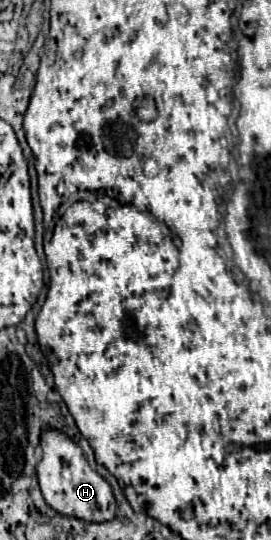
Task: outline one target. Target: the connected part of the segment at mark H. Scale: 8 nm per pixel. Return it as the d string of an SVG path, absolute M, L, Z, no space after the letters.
M47 430L41 436L43 460L37 466L37 480L45 502L65 516L83 518L87 522L105 522L115 518L117 504L111 486L87 464L81 448L57 430Z

